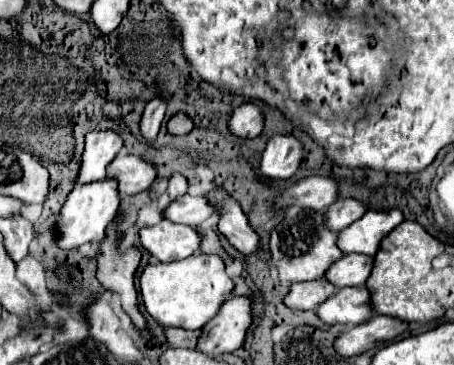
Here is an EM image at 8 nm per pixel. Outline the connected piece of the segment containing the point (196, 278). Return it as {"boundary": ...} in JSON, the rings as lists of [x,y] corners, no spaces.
{"boundary":[[[195,254],[177,262],[153,262],[141,274],[141,298],[145,310],[165,328],[203,328],[219,310],[235,284],[217,254]]]}

